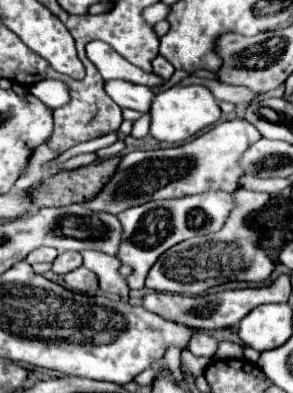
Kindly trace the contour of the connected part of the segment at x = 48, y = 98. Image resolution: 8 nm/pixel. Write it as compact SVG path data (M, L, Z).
M45 79L31 86L30 93L52 110L65 105L70 100L68 87L60 80Z

